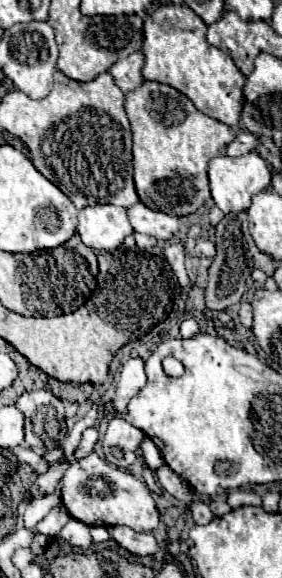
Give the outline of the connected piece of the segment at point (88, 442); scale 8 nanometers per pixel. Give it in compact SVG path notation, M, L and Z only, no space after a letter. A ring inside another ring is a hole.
M90 427L90 429L86 429L86 431L82 433L80 447L78 447L78 451L74 453L74 459L72 459L72 461L78 461L78 459L86 457L86 455L92 451L92 447L94 447L94 437L98 437L98 429L94 429L94 427Z

